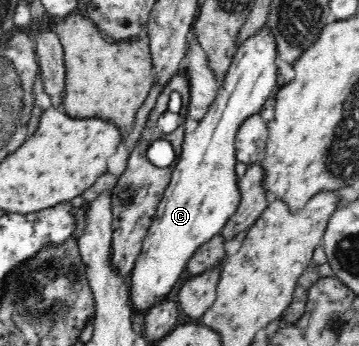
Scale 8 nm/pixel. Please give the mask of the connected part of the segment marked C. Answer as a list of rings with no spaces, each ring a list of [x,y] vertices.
[[[264,25],[236,49],[209,112],[192,132],[185,132],[169,185],[147,229],[141,254],[129,273],[129,300],[133,312],[149,311],[167,300],[195,251],[214,235],[221,234],[225,223],[239,207],[241,190],[235,172],[235,135],[245,120],[260,114],[263,103],[273,93],[277,85],[277,59],[275,37]]]

